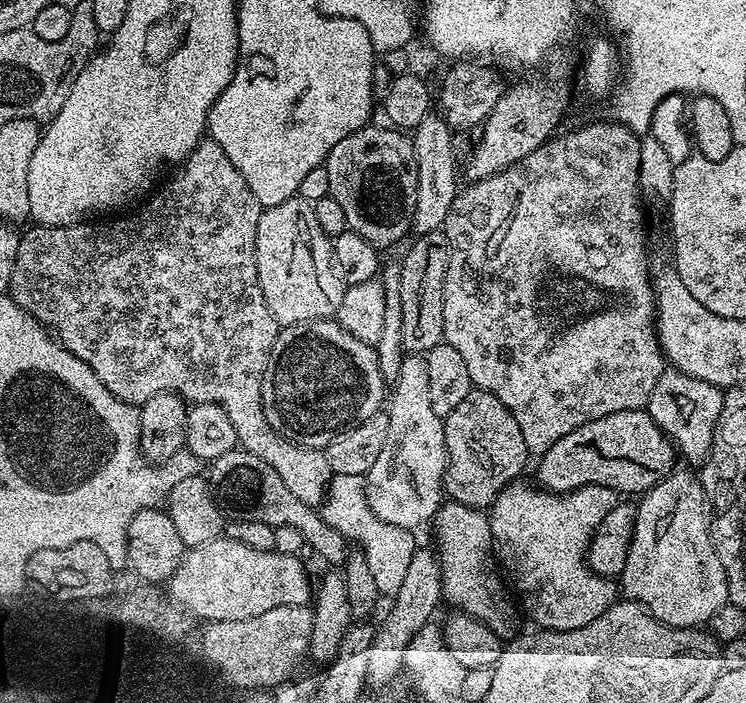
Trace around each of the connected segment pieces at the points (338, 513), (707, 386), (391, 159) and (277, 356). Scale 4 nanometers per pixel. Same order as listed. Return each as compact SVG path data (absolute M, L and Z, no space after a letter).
M354 474L333 475L332 482L328 485L328 495L322 508L322 515L326 523L334 526L334 530L338 530L348 541L356 543L363 549L367 565L374 574L379 595L384 598L396 596L402 587L406 569L410 567L410 558L414 558L418 547L418 541L412 537L415 535L409 529L399 528L378 518L370 508L364 493L364 480Z
M666 370L658 378L658 386L654 386L646 410L675 444L676 452L695 466L700 466L707 460L712 449L723 405L724 392L710 382L702 382L702 378L694 378L685 372Z
M369 126L360 128L354 134L346 134L346 138L342 138L342 142L330 150L322 165L326 174L330 174L328 194L334 198L334 202L342 205L349 229L362 234L362 238L366 238L366 242L378 250L385 250L412 232L414 202L418 202L418 158L414 154L412 137L391 126L383 127Z
M311 320L289 324L277 331L266 370L262 374L262 406L270 426L285 440L291 440L303 448L323 450L335 436L342 434L347 428L366 422L366 418L381 411L385 400L386 385L378 370L375 347L354 338L354 334L345 330L339 320Z

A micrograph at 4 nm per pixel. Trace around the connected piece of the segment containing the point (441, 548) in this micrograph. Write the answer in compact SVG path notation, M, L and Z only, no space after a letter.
M448 500L436 513L432 527L436 532L436 553L443 576L443 599L449 601L451 607L478 618L501 640L515 637L520 612L495 555L487 515L481 509Z

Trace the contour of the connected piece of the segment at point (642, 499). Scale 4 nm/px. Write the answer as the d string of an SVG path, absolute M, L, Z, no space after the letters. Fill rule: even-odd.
M673 470L664 480L658 481L649 492L643 493L639 497L638 503L636 504L634 538L630 544L630 554L626 556L626 566L618 578L618 588L627 599L633 600L636 604L641 604L655 620L660 620L670 628L699 628L707 625L714 618L714 614L718 614L718 610L722 610L722 606L729 603L726 570L722 566L722 562L718 558L718 554L712 545L712 518L708 507L708 496L704 493L704 488L700 485L699 475L692 473L691 476L688 472Z

